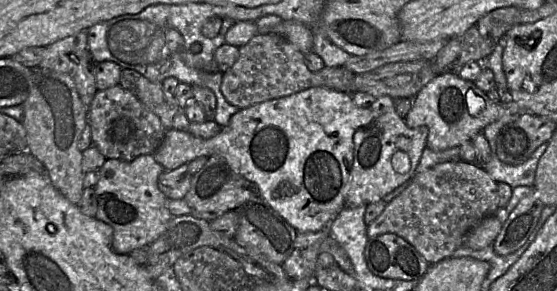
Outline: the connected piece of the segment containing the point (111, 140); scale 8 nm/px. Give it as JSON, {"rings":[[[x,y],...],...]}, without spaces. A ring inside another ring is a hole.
{"rings":[[[120,84],[115,86],[109,87],[104,90],[98,90],[88,108],[88,122],[91,128],[91,138],[92,138],[92,145],[95,145],[97,149],[101,152],[101,154],[106,159],[118,159],[123,161],[132,161],[136,157],[144,154],[153,154],[157,148],[160,146],[161,142],[164,139],[166,129],[162,125],[159,117],[152,113],[132,92],[123,88]]]}

